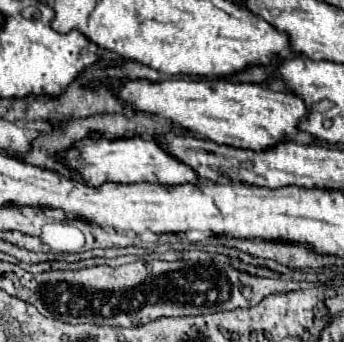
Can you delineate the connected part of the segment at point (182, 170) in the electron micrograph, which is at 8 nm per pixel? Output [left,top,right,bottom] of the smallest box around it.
[62,137,198,185]

